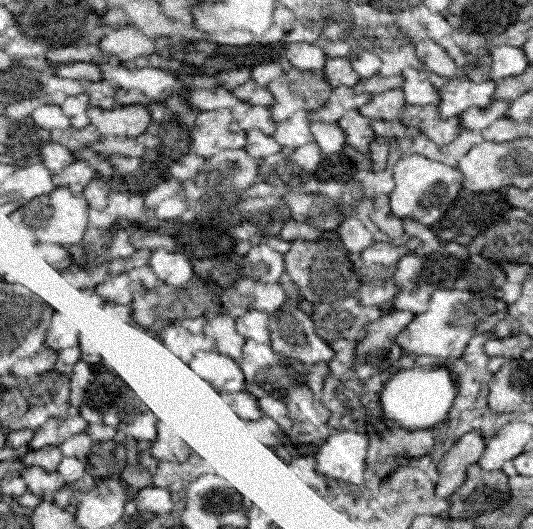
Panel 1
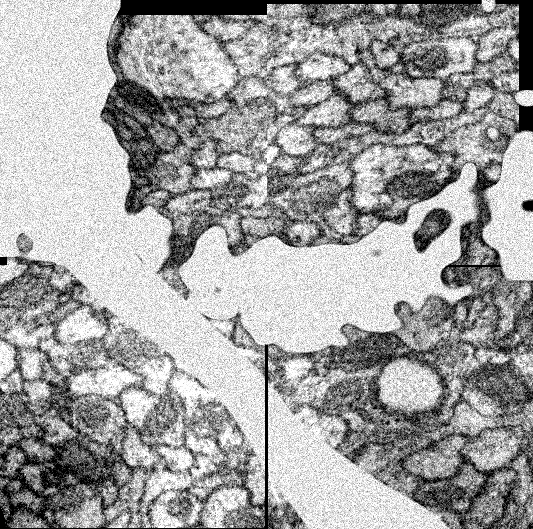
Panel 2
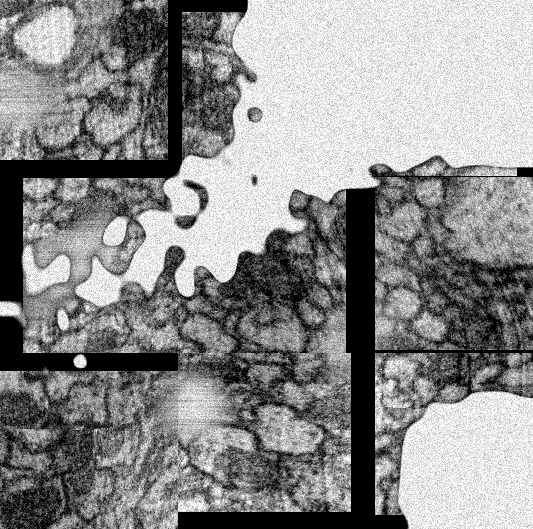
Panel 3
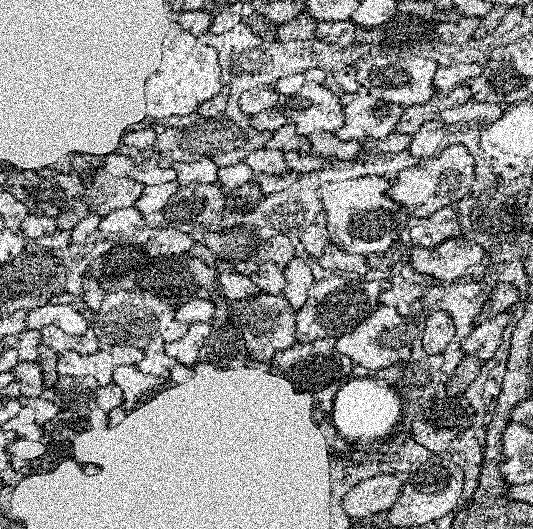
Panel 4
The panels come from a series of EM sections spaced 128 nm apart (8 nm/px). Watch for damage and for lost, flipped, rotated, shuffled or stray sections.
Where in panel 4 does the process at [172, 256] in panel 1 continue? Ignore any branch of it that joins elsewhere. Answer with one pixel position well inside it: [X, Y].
[74, 323]

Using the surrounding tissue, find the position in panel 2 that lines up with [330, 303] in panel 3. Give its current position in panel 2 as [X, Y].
[119, 483]

